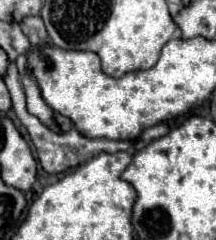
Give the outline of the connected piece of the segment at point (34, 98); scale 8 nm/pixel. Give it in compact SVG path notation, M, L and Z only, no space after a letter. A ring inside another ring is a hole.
M21 55L19 59L17 59L17 67L19 67L19 71L21 71L21 77L23 77L23 87L25 87L25 95L27 95L27 111L31 113L31 115L35 115L35 117L39 117L45 125L49 125L51 129L55 129L55 131L59 131L59 127L55 125L55 121L53 121L53 111L51 111L51 107L41 99L41 93L39 93L39 89L37 89L37 83L27 75L27 71L25 71L25 55Z

